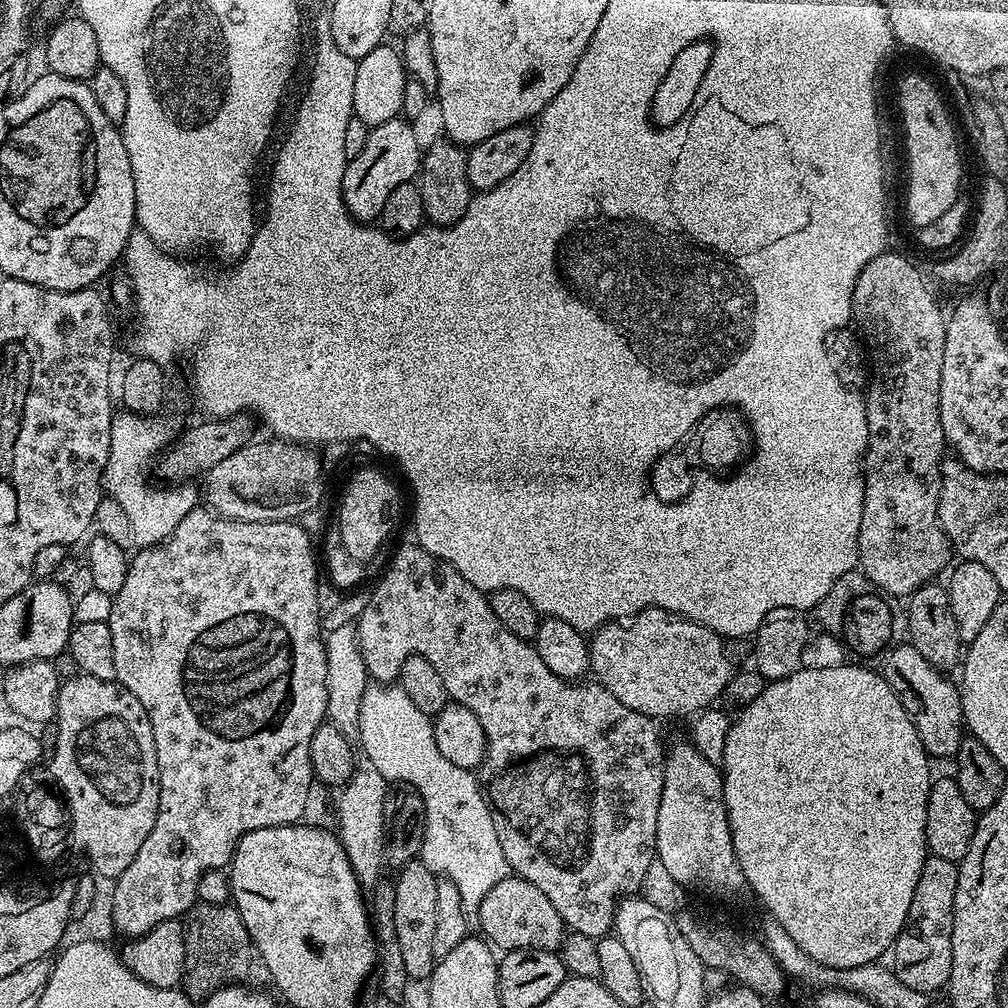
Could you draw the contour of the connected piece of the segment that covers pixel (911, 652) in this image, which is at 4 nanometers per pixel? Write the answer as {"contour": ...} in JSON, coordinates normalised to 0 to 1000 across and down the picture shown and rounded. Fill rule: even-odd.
{"contour":[[[903,637],[890,638],[888,642],[880,648],[881,656],[875,662],[875,670],[879,678],[887,685],[887,688],[895,696],[899,708],[907,716],[909,727],[913,730],[913,735],[922,751],[933,754],[947,751],[950,740],[955,736],[958,729],[956,721],[956,705],[952,695],[952,685],[947,678],[940,676],[941,672],[936,667],[932,667],[927,661],[923,661],[911,645]]]}

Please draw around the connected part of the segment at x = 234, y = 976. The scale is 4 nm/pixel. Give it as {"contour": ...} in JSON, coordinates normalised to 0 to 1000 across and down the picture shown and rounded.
{"contour":[[[193,896],[185,906],[183,919],[183,938],[185,950],[183,951],[183,970],[181,983],[191,994],[207,992],[216,982],[227,978],[237,977],[246,968],[246,963],[252,956],[252,938],[244,919],[240,915],[240,907],[229,896],[225,897],[200,897]]]}

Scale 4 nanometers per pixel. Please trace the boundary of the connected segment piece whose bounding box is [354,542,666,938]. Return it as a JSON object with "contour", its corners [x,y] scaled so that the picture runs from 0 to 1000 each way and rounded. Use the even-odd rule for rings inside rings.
{"contour":[[[406,538],[401,540],[389,552],[389,557],[385,560],[385,564],[381,567],[381,572],[378,573],[374,579],[369,583],[369,592],[367,593],[366,600],[359,605],[356,614],[352,616],[351,635],[355,640],[355,646],[359,649],[361,660],[365,666],[366,672],[370,676],[378,679],[387,679],[397,674],[397,666],[403,657],[403,653],[408,651],[418,651],[423,653],[423,657],[427,657],[427,661],[431,661],[431,665],[435,665],[435,669],[438,669],[438,677],[442,677],[442,685],[445,691],[451,697],[462,700],[462,704],[466,704],[474,712],[474,716],[478,716],[478,724],[482,732],[482,748],[480,749],[480,757],[478,759],[478,781],[480,788],[484,792],[484,799],[488,802],[488,811],[490,812],[490,823],[494,823],[494,835],[498,838],[498,847],[502,847],[502,855],[505,862],[511,868],[517,869],[522,875],[526,875],[526,879],[534,879],[534,883],[538,883],[538,887],[542,887],[542,891],[546,891],[546,896],[550,898],[550,903],[554,903],[554,907],[559,911],[561,918],[568,925],[576,925],[588,931],[602,929],[608,924],[609,910],[611,908],[612,900],[617,891],[626,890],[639,877],[639,872],[643,869],[643,864],[646,863],[647,857],[649,861],[649,854],[651,853],[651,824],[653,823],[653,796],[657,796],[657,772],[659,771],[659,747],[661,745],[660,735],[655,735],[655,726],[651,723],[652,715],[648,711],[641,710],[619,700],[617,696],[613,696],[612,692],[606,688],[605,685],[598,682],[594,677],[586,677],[587,679],[579,679],[580,677],[568,677],[560,675],[554,669],[550,669],[550,665],[546,665],[546,661],[542,661],[542,657],[538,657],[538,653],[534,653],[534,645],[525,636],[514,633],[514,629],[506,629],[506,625],[502,625],[502,621],[498,621],[498,617],[494,617],[494,613],[490,610],[485,592],[473,585],[469,579],[462,577],[462,573],[458,573],[458,569],[454,569],[454,565],[450,565],[448,560],[442,559],[441,556],[431,554],[431,550],[427,550],[416,540]]]}

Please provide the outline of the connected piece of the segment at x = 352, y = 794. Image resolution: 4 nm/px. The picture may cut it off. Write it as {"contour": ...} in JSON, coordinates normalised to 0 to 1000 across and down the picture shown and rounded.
{"contour":[[[368,760],[354,761],[344,778],[336,783],[337,795],[333,798],[333,817],[343,851],[351,859],[358,882],[366,883],[377,873],[377,864],[383,861],[383,806],[386,775]]]}

